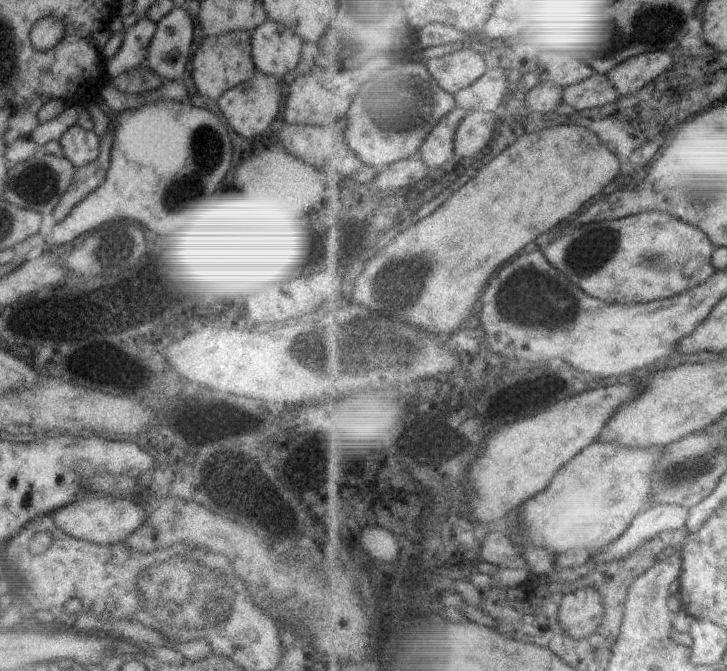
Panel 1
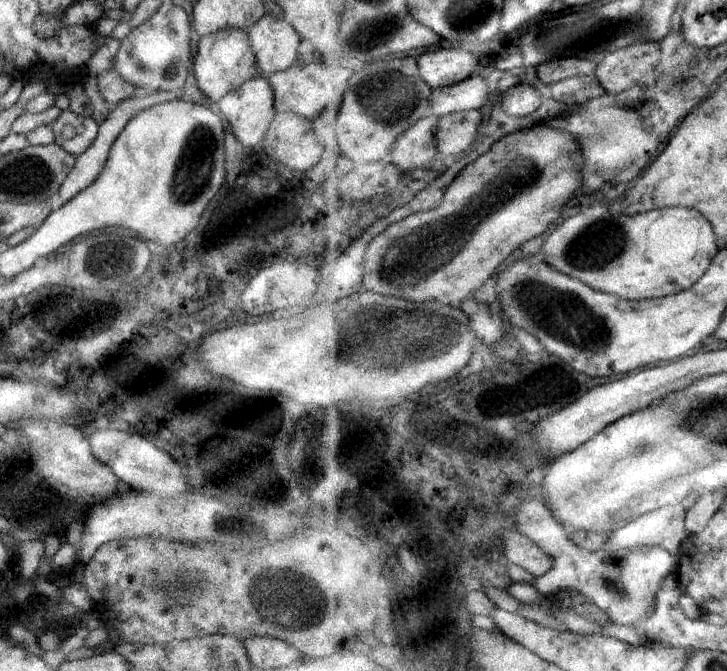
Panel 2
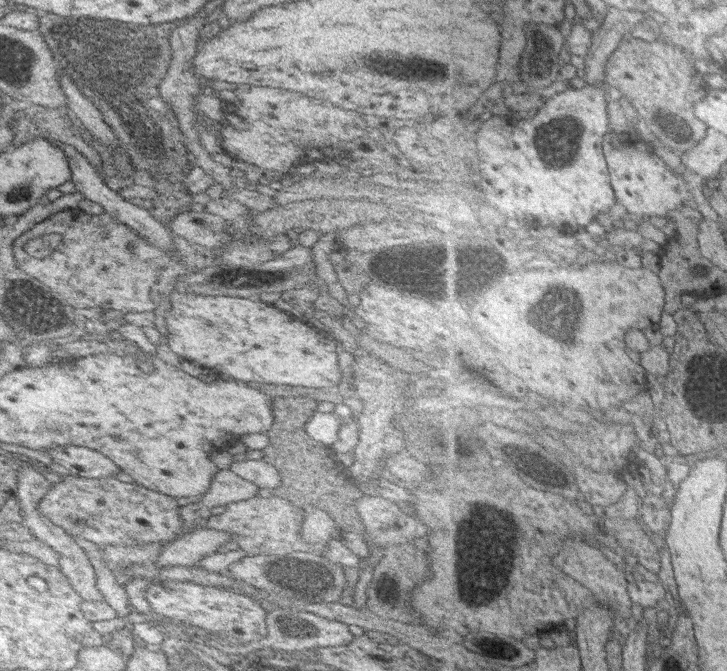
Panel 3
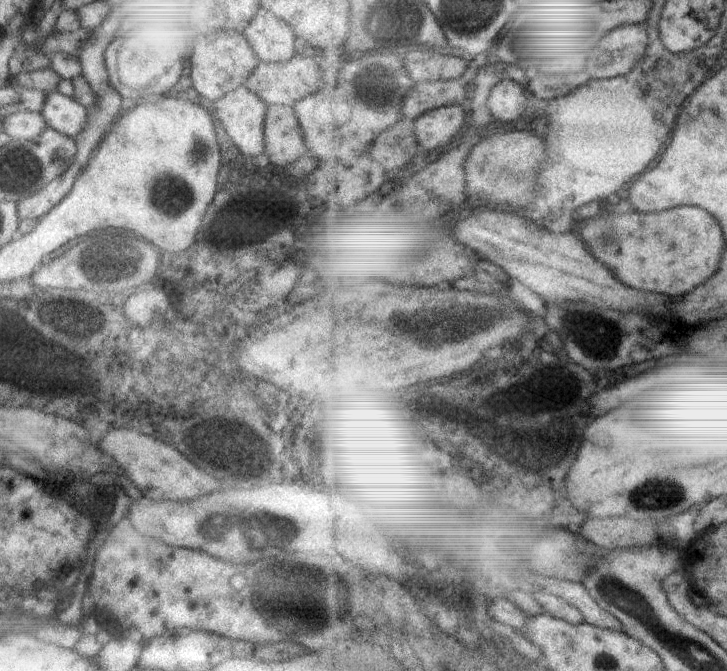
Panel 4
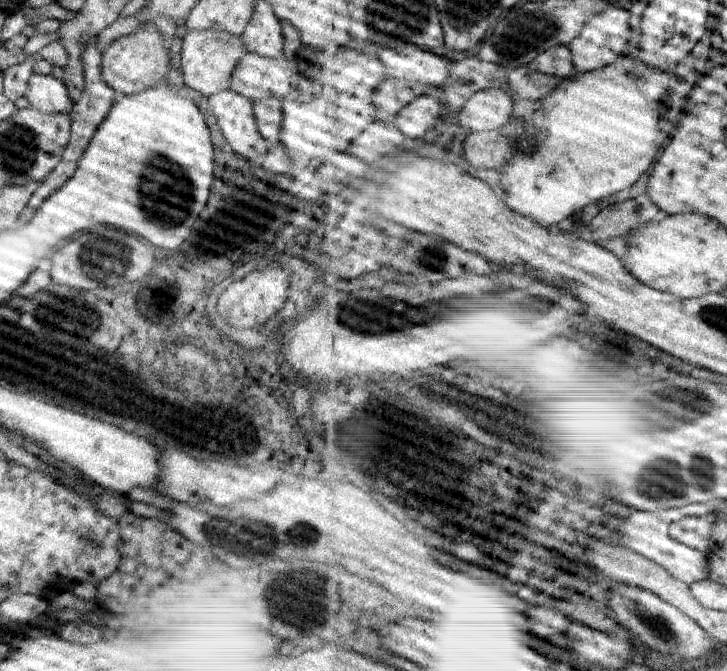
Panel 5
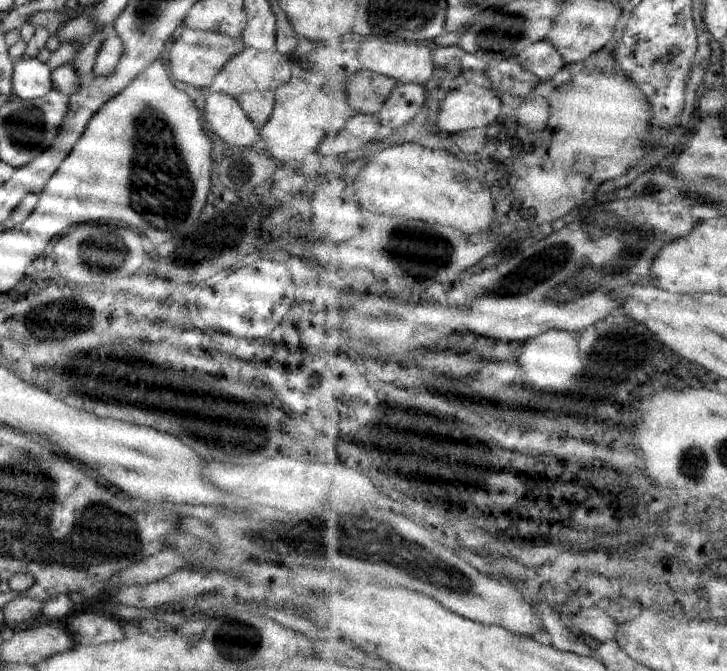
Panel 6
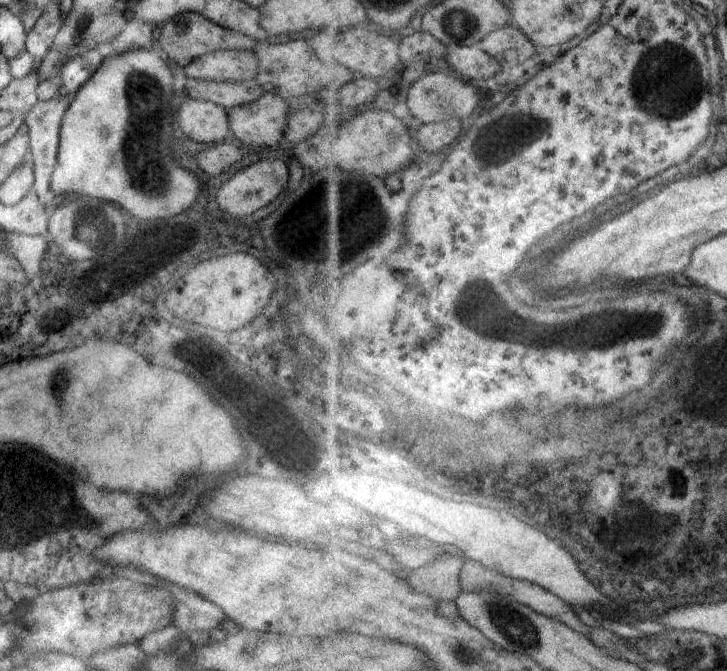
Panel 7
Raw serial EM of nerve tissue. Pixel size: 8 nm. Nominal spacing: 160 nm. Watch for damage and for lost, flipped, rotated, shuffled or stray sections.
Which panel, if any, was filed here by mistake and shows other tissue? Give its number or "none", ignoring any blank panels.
3

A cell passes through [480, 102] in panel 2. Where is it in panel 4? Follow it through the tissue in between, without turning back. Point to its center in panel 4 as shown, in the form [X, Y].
[427, 96]

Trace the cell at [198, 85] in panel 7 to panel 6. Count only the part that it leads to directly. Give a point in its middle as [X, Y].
[258, 105]

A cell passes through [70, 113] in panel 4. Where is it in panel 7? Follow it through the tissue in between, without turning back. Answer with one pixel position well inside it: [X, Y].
[10, 39]

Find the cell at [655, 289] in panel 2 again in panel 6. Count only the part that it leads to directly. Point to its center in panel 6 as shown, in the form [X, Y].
[719, 256]

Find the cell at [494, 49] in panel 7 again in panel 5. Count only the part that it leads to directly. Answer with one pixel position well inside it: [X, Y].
[559, 61]

